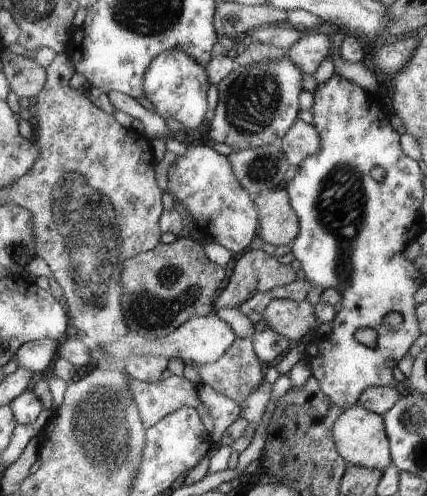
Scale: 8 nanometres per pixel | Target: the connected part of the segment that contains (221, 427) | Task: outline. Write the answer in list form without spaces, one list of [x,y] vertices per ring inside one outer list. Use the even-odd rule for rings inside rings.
[[[200,385],[199,387],[200,399],[205,403],[209,415],[214,421],[211,433],[214,434],[214,442],[218,446],[226,429],[241,416],[241,406],[234,399],[228,398],[211,386]]]

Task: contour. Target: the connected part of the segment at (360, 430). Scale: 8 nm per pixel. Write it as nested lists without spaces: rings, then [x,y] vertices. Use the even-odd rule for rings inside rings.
[[[360,404],[354,405],[352,408],[344,410],[336,419],[332,432],[336,450],[346,463],[381,472],[392,464],[392,450],[382,415],[366,410]]]

